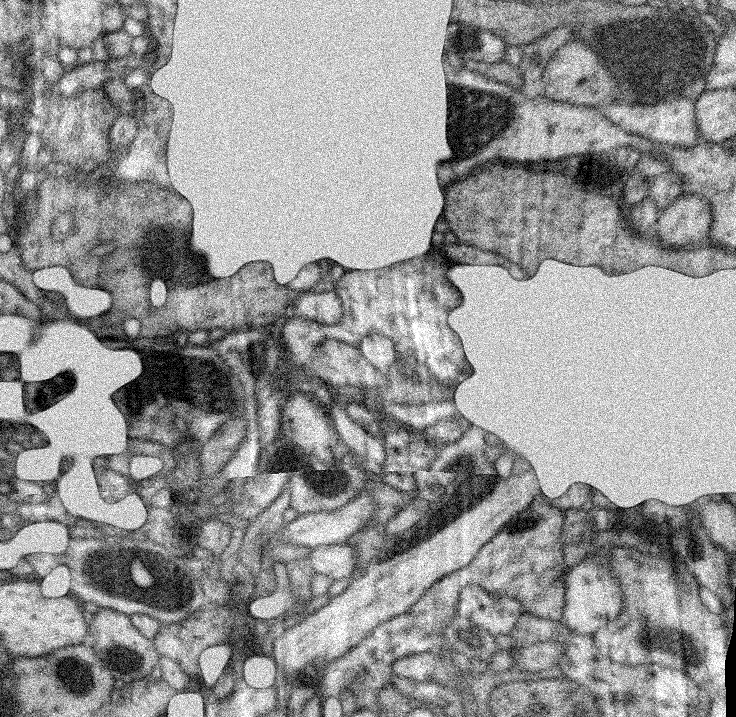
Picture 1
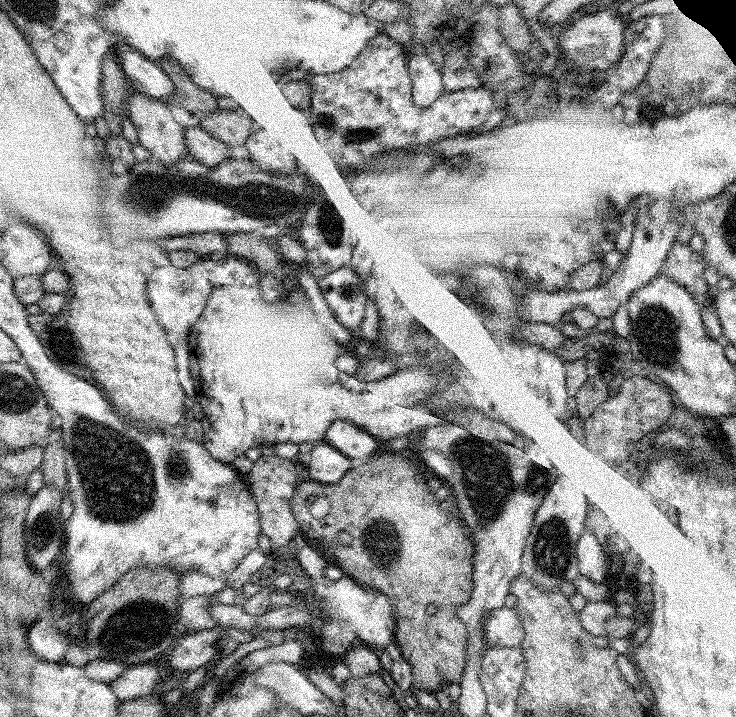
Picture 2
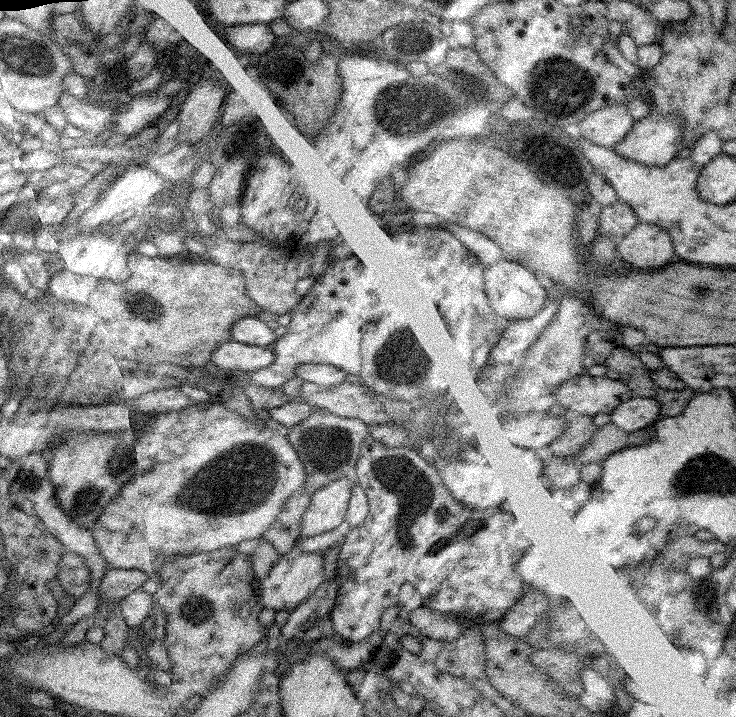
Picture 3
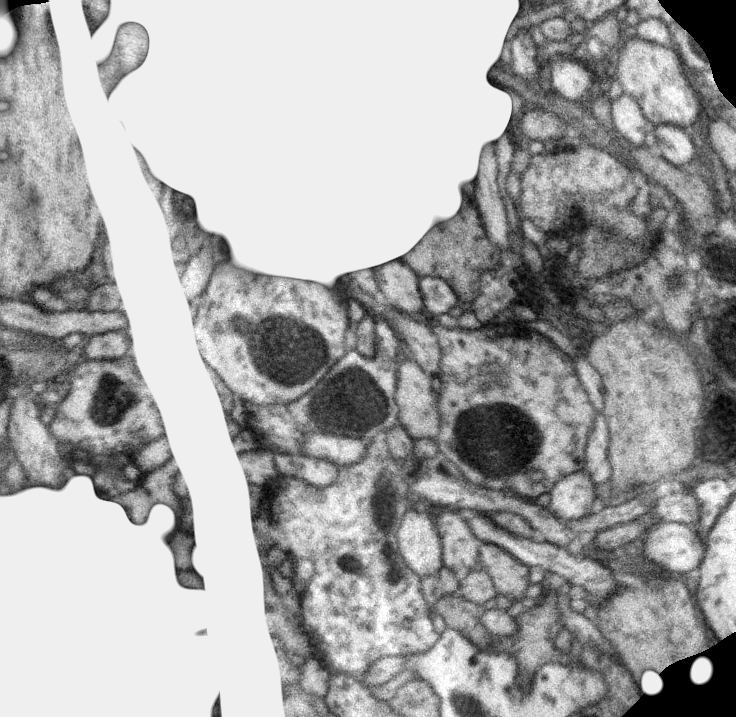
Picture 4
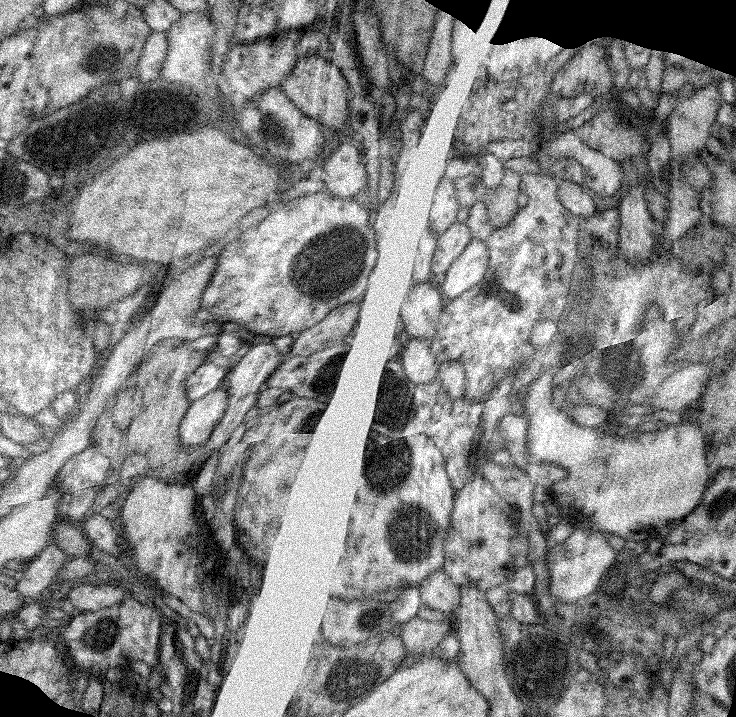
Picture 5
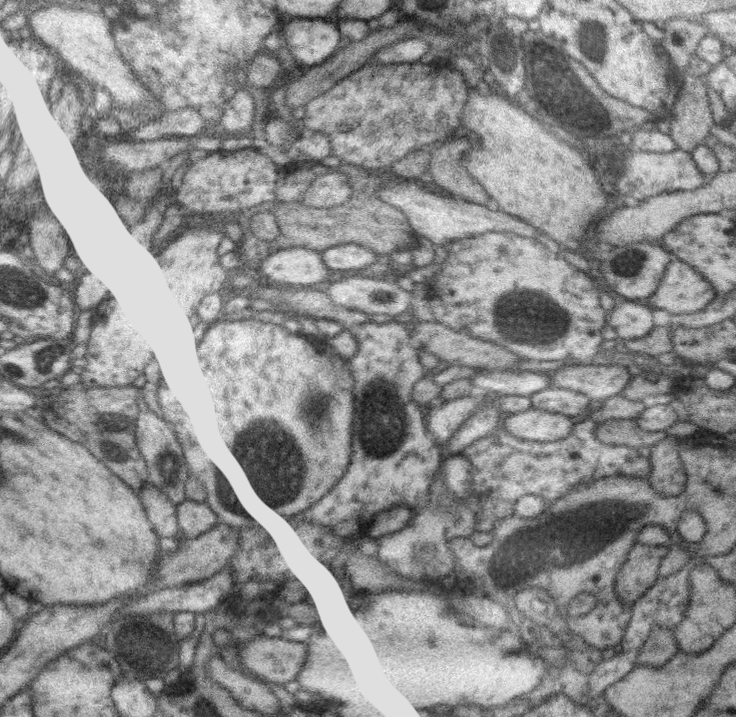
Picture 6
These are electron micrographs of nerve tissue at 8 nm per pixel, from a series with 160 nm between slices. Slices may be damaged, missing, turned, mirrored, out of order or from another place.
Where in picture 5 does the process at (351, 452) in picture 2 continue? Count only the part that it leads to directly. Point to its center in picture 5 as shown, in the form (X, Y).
(200, 421)

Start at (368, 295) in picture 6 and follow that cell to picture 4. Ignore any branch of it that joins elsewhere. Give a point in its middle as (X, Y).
(418, 337)

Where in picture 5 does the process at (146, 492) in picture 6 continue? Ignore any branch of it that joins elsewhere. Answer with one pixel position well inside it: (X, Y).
(421, 637)

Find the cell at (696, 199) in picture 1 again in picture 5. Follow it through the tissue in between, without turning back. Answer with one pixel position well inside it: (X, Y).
(318, 89)

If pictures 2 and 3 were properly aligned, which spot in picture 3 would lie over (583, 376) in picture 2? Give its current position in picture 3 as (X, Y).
(94, 574)

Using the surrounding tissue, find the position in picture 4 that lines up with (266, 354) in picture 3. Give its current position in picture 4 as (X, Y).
(422, 316)

